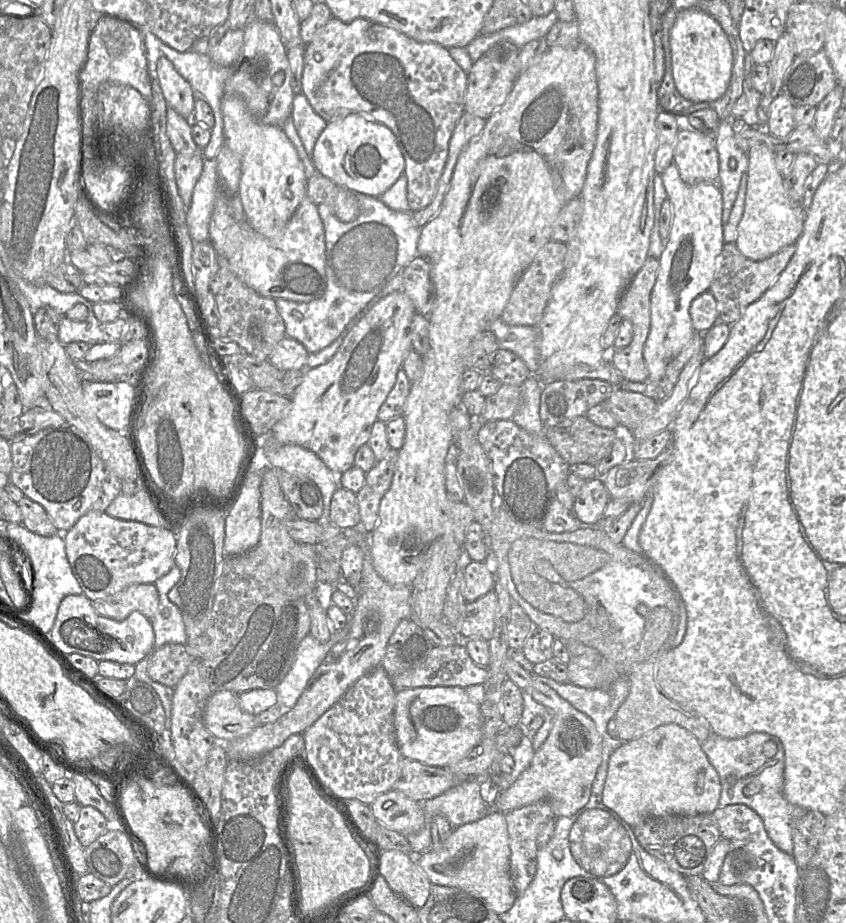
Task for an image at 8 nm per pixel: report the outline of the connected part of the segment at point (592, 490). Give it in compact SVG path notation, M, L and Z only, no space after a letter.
M601 478L586 480L575 497L573 514L584 524L596 525L602 521L610 500Z

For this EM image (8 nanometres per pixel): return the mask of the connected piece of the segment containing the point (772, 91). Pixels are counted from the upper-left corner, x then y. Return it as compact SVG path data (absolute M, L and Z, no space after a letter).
M784 32L781 37L775 42L775 49L773 53L773 58L768 64L769 67L769 80L767 82L767 86L765 91L762 93L762 99L760 101L760 105L758 107L758 119L760 123L760 127L751 127L751 128L766 128L768 119L769 119L769 108L773 100L780 95L781 85L783 81L783 77L791 65L793 59L796 56L796 48L795 43L792 36L788 32Z

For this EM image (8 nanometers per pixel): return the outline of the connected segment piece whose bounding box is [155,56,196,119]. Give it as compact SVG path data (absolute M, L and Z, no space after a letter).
M166 56L158 58L155 70L159 85L169 106L184 118L191 119L196 98L190 83L181 76Z

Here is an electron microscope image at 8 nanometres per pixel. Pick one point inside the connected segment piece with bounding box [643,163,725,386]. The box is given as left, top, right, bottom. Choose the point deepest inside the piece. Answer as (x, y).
(688, 264)

